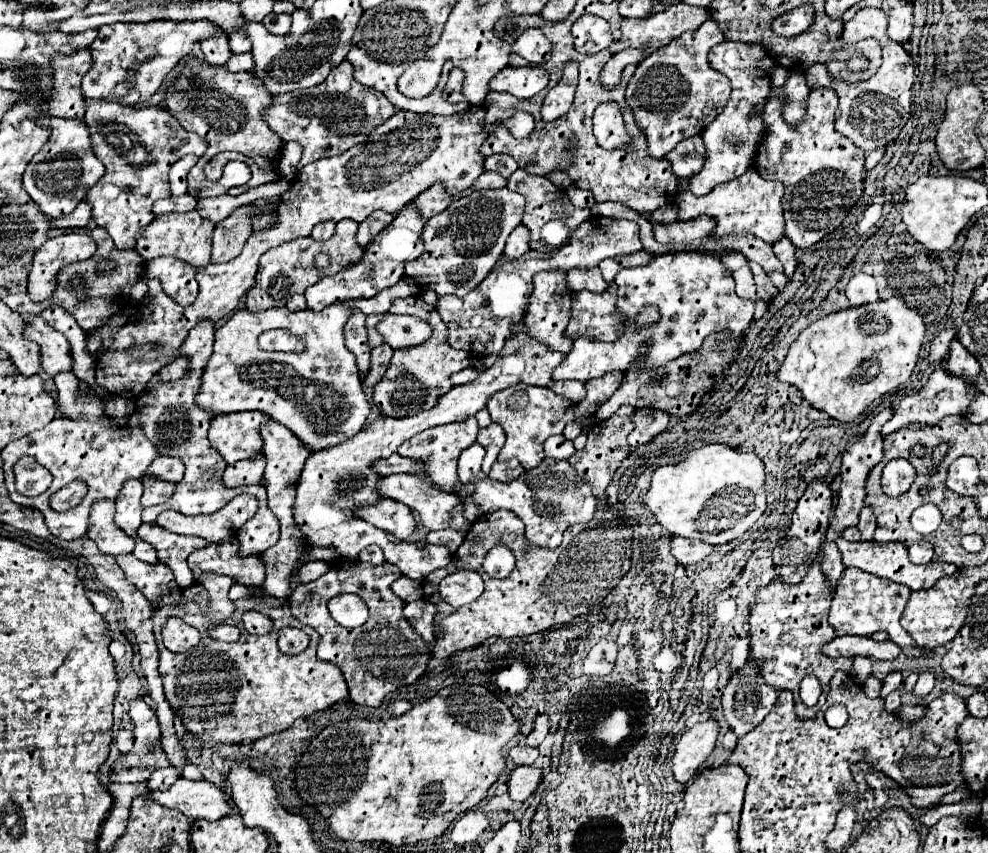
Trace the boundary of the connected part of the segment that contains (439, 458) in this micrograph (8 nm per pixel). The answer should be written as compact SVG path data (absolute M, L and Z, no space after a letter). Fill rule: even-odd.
M471 416L463 422L453 422L453 424L443 424L443 426L423 430L421 434L403 442L397 452L401 456L413 456L413 458L427 460L427 476L433 480L433 484L439 486L441 490L457 492L457 486L455 486L457 484L457 458L459 458L461 450L465 450L467 446L471 446L475 442L477 430L479 430L477 420Z

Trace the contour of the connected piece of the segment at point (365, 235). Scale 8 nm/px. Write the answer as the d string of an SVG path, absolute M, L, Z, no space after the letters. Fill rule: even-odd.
M379 210L379 212L371 214L367 220L363 220L359 224L359 230L357 230L359 246L365 248L367 242L371 242L375 238L375 234L379 234L383 228L387 228L391 224L391 220L393 220L393 214L383 212L383 210Z

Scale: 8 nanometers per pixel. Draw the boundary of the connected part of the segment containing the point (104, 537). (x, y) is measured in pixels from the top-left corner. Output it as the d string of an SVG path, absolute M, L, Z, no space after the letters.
M97 502L91 510L87 538L91 538L103 554L111 554L111 556L129 554L133 552L135 542L113 522L113 512L115 512L113 502Z

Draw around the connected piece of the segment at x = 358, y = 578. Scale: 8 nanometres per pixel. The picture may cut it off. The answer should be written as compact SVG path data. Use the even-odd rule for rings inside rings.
M341 560L319 580L299 584L289 596L289 608L293 616L301 624L313 626L321 634L317 656L341 668L349 686L349 698L355 704L379 706L389 692L397 690L399 686L413 684L425 672L431 658L429 644L419 638L419 634L413 634L411 626L401 614L403 602L389 588L391 582L399 576L399 570L395 570L395 566L391 566L389 562L375 566L359 560ZM343 592L353 592L367 602L369 620L363 626L353 629L341 627L327 611L327 602Z

